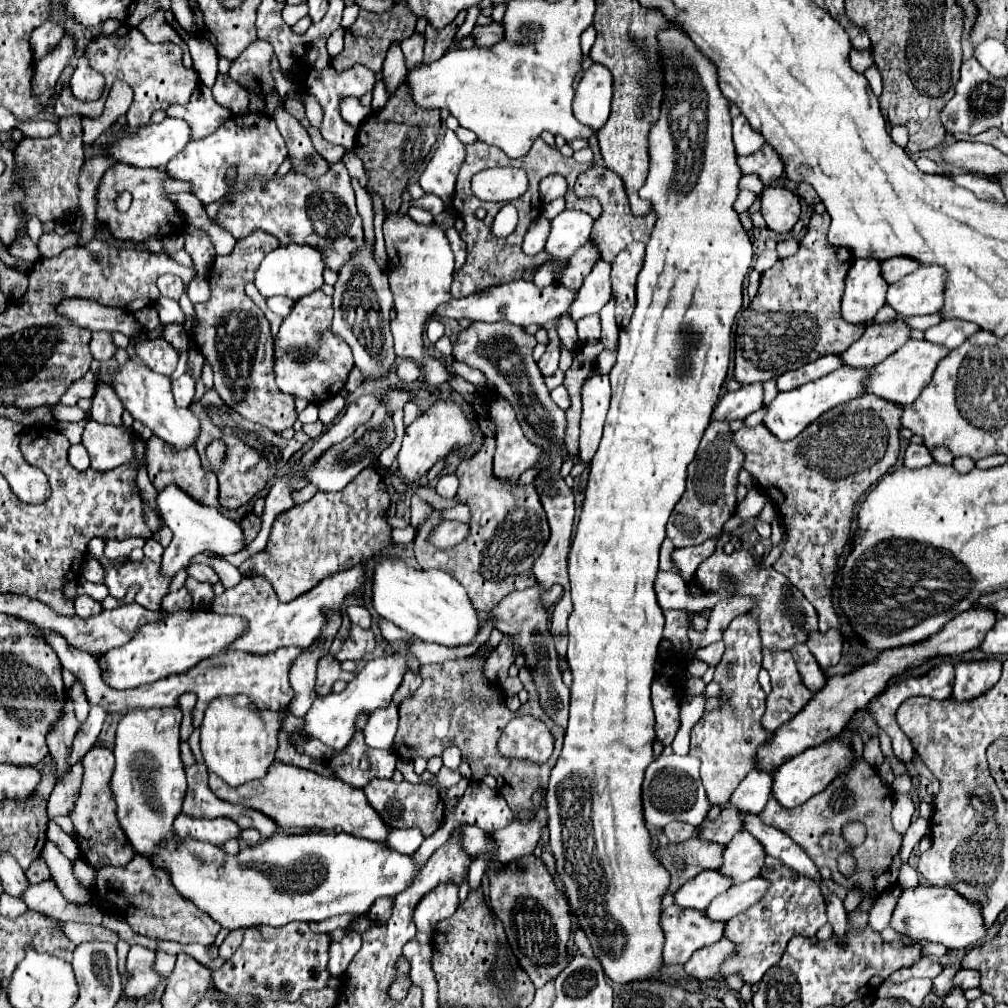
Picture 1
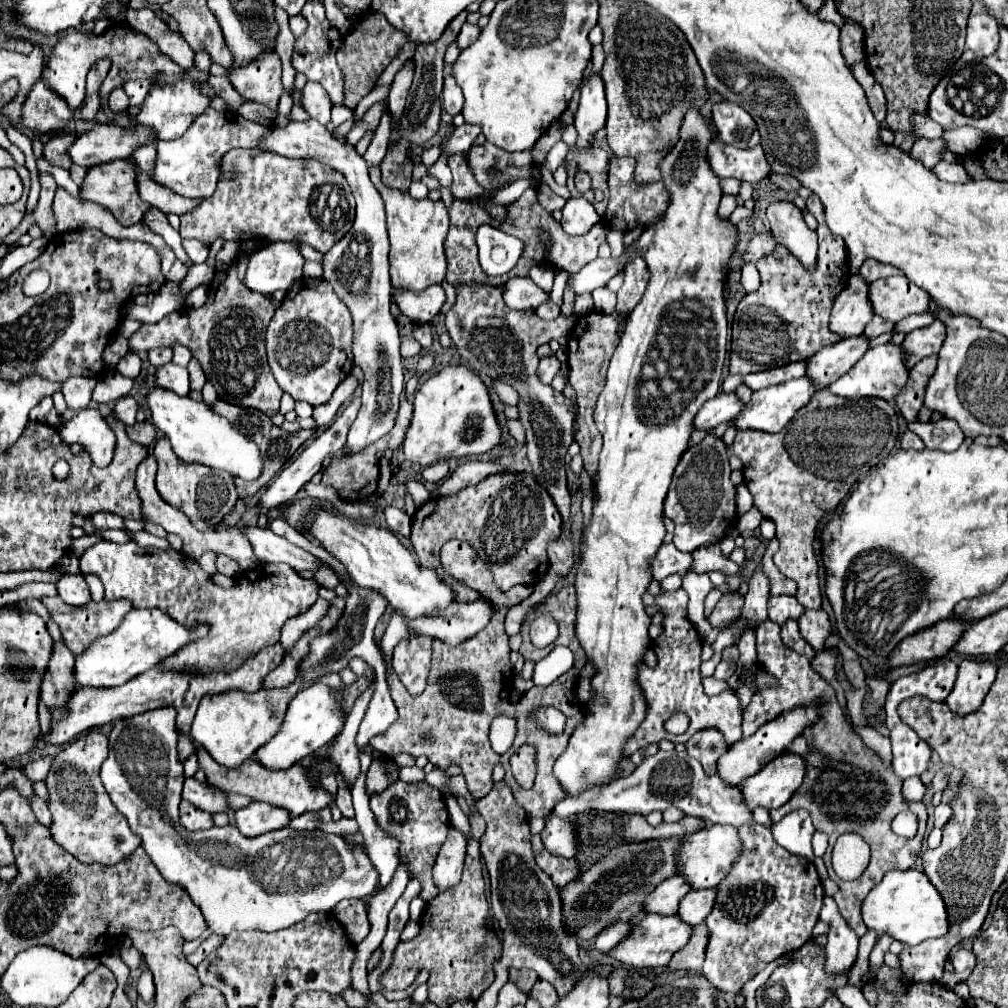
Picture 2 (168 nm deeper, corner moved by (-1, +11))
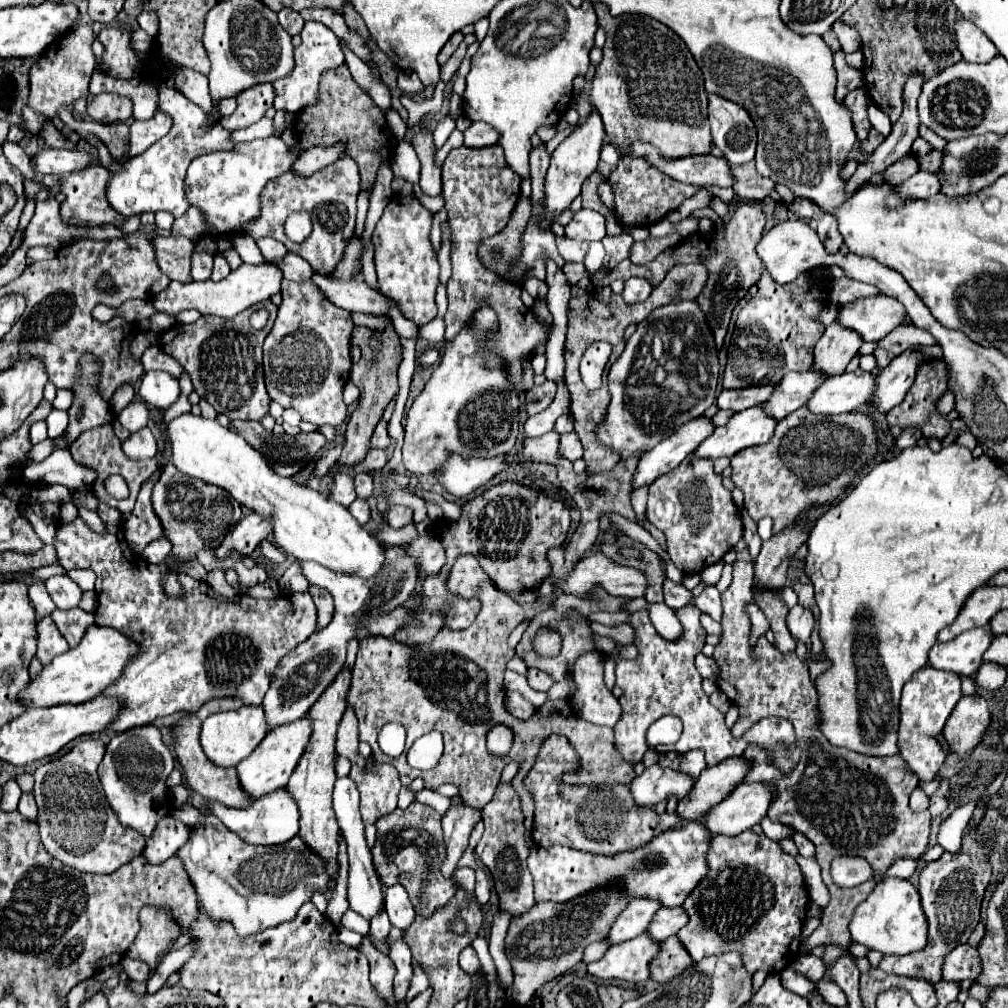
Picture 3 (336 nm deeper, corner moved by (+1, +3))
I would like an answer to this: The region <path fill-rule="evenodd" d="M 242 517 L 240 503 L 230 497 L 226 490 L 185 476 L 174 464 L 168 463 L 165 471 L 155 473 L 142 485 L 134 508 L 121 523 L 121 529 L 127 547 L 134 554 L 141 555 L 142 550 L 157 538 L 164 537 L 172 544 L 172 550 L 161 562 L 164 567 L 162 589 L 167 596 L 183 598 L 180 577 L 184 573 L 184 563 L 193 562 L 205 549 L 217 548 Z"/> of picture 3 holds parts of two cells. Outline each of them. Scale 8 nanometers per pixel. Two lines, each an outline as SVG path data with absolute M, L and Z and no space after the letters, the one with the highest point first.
M172 463L165 466L159 480L153 484L152 508L162 526L163 537L172 544L172 550L164 559L161 575L162 589L167 596L183 598L181 574L184 563L193 562L205 549L215 549L243 517L238 501L226 490L207 484L200 479L185 476Z
M155 473L142 485L131 514L121 523L122 536L134 554L141 555L148 544L163 537L162 526L151 503L153 484L157 480L159 474Z

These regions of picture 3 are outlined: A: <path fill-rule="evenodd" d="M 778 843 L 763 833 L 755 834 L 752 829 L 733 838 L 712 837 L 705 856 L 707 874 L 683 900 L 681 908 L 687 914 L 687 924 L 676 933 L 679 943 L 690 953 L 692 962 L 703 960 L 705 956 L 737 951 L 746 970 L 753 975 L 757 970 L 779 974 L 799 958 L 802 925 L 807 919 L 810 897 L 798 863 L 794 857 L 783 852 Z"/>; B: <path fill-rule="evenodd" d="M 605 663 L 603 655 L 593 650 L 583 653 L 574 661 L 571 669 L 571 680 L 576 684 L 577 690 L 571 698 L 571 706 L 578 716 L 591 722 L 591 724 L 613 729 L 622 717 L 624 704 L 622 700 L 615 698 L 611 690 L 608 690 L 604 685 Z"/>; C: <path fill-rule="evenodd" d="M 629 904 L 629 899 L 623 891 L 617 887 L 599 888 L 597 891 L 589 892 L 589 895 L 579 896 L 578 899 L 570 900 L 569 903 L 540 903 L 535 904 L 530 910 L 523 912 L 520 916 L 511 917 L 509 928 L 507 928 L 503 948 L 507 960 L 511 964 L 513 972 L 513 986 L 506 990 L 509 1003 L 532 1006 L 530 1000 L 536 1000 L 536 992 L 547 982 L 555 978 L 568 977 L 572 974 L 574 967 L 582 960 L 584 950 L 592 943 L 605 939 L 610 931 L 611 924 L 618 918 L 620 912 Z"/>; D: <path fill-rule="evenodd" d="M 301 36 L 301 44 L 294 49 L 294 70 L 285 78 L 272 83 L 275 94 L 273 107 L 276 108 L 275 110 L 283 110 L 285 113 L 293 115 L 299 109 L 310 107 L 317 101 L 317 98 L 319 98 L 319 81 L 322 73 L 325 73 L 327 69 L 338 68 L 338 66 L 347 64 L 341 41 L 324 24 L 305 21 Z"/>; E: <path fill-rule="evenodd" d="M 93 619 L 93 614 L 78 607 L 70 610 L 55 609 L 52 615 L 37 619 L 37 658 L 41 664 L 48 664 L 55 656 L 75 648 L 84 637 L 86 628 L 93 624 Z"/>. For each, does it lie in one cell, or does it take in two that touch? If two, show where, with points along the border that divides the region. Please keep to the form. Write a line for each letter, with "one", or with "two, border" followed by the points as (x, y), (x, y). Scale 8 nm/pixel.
A: one
B: one
C: one
D: one
E: two, border (51, 615), (51, 620), (70, 647)

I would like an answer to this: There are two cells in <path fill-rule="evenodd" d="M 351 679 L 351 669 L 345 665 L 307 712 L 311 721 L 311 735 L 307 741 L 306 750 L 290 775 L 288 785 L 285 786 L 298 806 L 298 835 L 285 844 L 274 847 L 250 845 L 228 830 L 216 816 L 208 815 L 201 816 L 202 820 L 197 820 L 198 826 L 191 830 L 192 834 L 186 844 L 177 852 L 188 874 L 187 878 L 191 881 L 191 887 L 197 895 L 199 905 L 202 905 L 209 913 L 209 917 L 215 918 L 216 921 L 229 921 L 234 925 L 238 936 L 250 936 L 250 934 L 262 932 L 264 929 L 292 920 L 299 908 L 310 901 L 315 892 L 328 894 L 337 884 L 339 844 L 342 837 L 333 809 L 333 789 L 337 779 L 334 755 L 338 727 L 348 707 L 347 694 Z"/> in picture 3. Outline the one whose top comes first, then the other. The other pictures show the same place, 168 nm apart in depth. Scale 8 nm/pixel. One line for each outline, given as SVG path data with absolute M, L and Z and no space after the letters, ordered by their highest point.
M342 667L334 680L322 692L316 703L310 707L307 716L311 721L311 735L307 741L306 750L290 775L288 785L290 794L296 801L299 810L298 836L315 856L323 863L327 875L330 875L327 884L328 893L333 891L337 884L337 870L339 868L339 844L342 839L339 826L333 809L333 789L337 779L335 771L335 745L340 721L347 710L347 694L351 685L351 669Z
M216 816L201 817L202 820L197 820L198 826L191 830L192 834L186 844L179 848L177 856L188 874L187 878L191 881L199 905L202 905L209 913L209 917L215 918L216 921L229 921L234 925L238 936L250 936L292 920L299 908L310 901L315 892L328 894L327 884L330 875L327 875L318 856L310 851L298 835L285 844L274 847L250 845L228 830Z

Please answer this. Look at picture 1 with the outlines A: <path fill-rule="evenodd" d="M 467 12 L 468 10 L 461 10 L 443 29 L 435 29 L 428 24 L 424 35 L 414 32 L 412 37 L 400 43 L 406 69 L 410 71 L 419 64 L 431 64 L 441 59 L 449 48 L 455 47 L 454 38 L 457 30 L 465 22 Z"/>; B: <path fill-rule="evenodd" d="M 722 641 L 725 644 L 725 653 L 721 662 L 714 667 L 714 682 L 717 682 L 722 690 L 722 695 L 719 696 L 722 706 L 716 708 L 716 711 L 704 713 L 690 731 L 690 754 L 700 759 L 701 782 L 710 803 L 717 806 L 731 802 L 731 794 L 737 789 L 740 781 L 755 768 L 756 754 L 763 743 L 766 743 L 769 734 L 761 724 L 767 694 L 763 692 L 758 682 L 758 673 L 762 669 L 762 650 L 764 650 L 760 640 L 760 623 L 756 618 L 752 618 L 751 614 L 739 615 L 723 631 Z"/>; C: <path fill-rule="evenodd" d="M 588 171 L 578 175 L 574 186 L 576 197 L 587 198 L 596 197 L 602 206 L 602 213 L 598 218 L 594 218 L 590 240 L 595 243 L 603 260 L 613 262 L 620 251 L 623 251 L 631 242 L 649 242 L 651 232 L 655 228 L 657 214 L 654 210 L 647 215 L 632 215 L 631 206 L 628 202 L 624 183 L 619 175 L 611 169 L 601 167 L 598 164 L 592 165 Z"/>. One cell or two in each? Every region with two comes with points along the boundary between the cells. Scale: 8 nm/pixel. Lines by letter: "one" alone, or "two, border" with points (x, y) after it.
A: two, border (424, 35), (423, 56), (421, 59), (423, 62)
B: one
C: one

